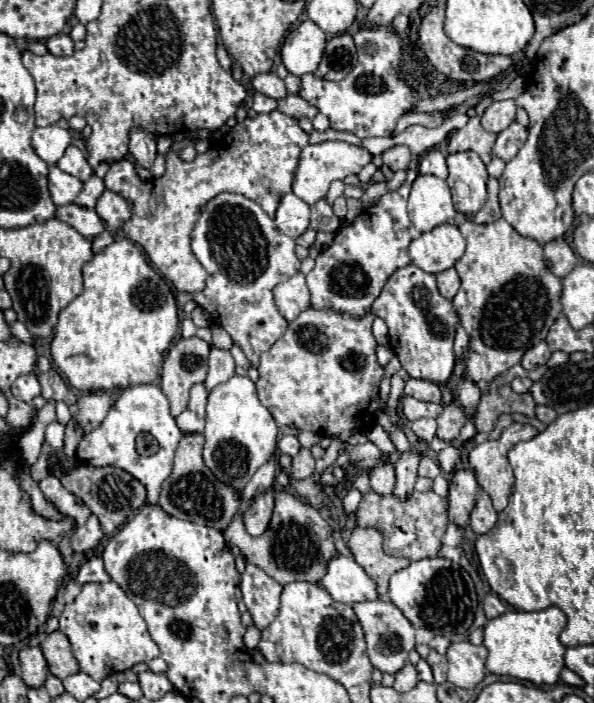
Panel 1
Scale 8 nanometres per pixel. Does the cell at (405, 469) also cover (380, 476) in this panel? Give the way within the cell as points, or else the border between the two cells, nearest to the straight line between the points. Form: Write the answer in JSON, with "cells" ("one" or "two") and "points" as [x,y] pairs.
{"cells":"two","points":[[392,494],[396,483],[394,464]]}

